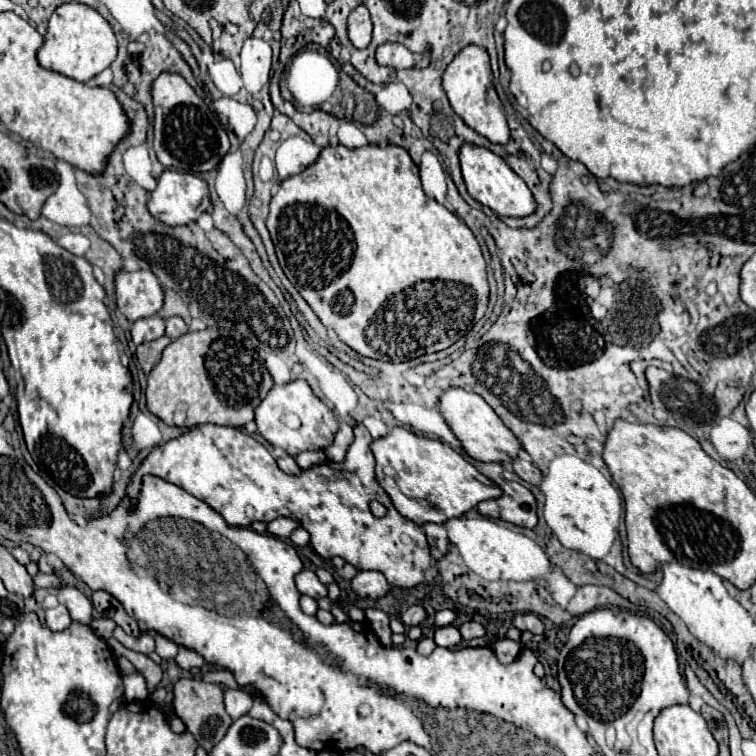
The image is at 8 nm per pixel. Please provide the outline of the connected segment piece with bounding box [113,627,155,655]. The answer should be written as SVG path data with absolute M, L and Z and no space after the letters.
M117 627L117 629L113 631L113 637L115 637L123 647L127 647L127 649L131 649L131 651L145 653L145 655L149 655L151 651L155 651L155 639L153 639L151 635L131 637L131 635L127 635L121 627Z

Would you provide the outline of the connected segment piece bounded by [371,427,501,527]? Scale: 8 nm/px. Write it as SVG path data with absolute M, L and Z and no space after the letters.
M393 427L391 433L375 439L371 443L371 451L375 455L379 485L391 497L395 509L419 527L425 523L445 523L447 519L473 509L477 503L501 495L501 489L491 479L481 475L449 445L417 437L403 427Z

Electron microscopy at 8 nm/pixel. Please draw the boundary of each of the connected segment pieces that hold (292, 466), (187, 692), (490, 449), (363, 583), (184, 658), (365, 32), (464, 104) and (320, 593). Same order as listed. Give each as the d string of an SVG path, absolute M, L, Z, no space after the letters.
M285 455L285 457L277 459L277 465L279 465L279 469L281 469L281 471L291 473L291 475L295 475L295 473L299 473L299 471L301 471L301 469L297 467L297 463L295 463L295 459L293 459L291 455Z
M185 677L175 683L173 709L175 709L175 715L185 723L187 731L197 739L197 743L205 751L211 751L211 747L225 737L227 729L233 723L233 719L227 715L225 705L223 705L223 687L201 681L201 677Z
M449 389L443 393L439 409L467 455L473 459L485 463L513 463L517 459L521 451L519 439L511 433L511 429L507 429L507 425L503 425L497 413L477 393L469 393L465 389Z
M359 571L351 579L351 589L363 599L379 599L389 591L389 583L379 571Z
M179 647L179 653L177 653L175 661L183 669L191 669L193 667L202 668L205 664L205 660L201 655L195 651L191 651L191 649L187 649L187 647Z
M359 5L347 21L347 29L349 29L349 41L357 47L357 49L365 49L372 38L372 21L369 11L365 5Z
M467 45L455 55L455 59L449 63L449 67L443 73L443 89L447 93L447 99L453 107L453 111L473 131L487 137L491 143L507 143L509 141L509 127L507 127L503 103L497 97L497 91L493 87L489 55L483 47Z
M301 571L295 575L295 585L301 595L309 595L313 599L327 597L327 587L317 579L313 571Z

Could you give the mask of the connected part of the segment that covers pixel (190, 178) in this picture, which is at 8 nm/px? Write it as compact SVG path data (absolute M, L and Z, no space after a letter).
M165 169L161 173L161 177L157 179L157 187L149 193L149 199L147 199L147 209L149 213L163 221L165 225L187 225L187 223L193 223L197 221L197 217L201 213L205 213L209 209L209 189L207 189L207 183L193 175L193 173L181 173L181 171L175 171L175 169Z

